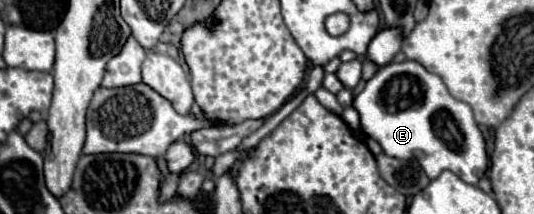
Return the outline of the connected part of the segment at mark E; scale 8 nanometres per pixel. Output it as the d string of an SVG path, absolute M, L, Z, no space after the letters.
M403 61L403 63L389 63L381 71L375 73L373 79L365 83L365 89L355 95L353 107L359 111L363 131L381 143L383 153L395 159L415 159L429 179L437 179L441 171L451 171L461 177L465 183L475 185L487 171L489 157L485 149L485 139L479 125L473 119L473 111L467 103L455 99L443 79L431 71L427 71L417 61Z

